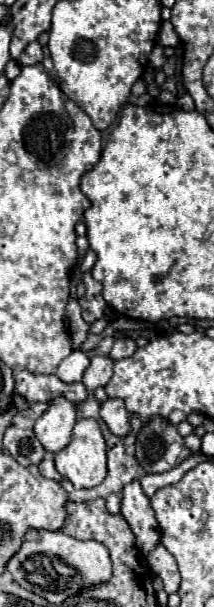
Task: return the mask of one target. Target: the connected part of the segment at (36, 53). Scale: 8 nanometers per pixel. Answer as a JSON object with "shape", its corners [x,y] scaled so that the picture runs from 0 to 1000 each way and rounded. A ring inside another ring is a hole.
{"shape":[[[154,68],[145,74],[126,74],[117,84],[89,94],[89,107],[98,110],[117,110],[117,107],[173,107],[192,100],[201,100],[201,81],[192,81],[192,74],[173,68]]]}

